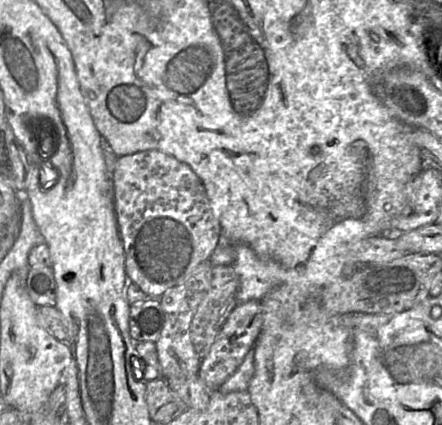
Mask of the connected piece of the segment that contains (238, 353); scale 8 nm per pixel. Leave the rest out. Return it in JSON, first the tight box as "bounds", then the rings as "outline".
{"bounds":[198,300,263,390],"outline":[[[251,300],[246,303],[238,304],[232,311],[224,325],[222,326],[215,342],[209,353],[201,360],[198,375],[204,381],[206,386],[211,390],[217,390],[242,364],[249,350],[254,347],[255,342],[260,334],[263,323],[262,306],[258,300]]]}

